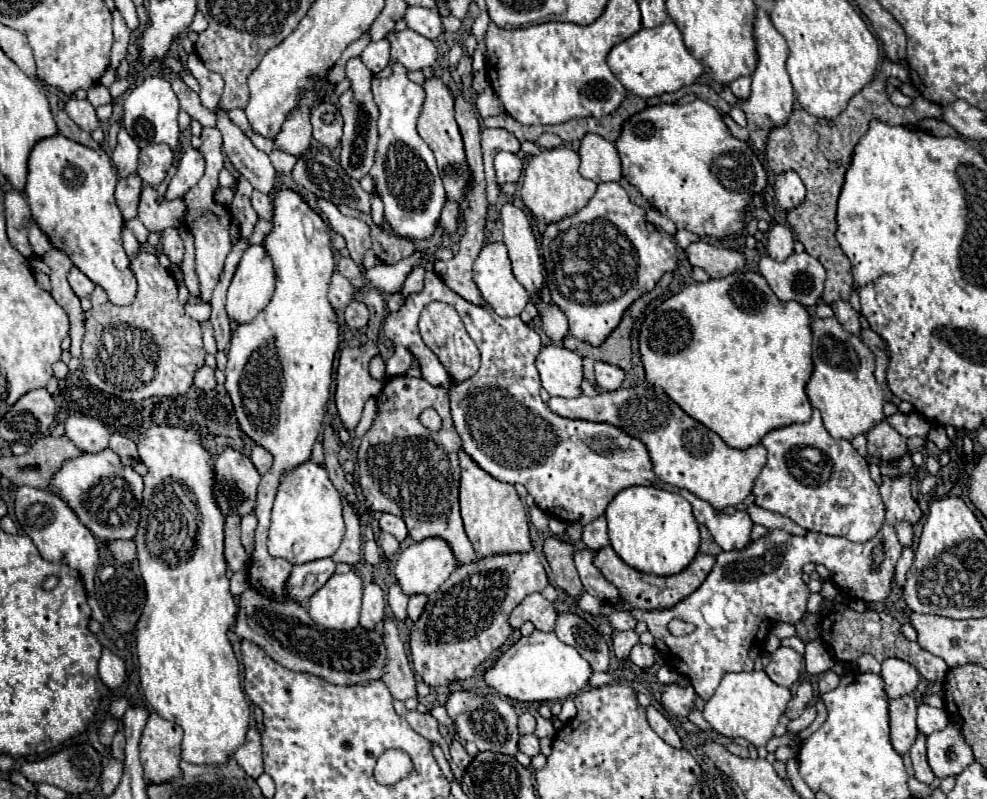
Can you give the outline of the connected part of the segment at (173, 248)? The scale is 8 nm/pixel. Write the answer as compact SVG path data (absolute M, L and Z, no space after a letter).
M168 228L162 232L162 248L164 248L164 254L170 258L170 262L182 264L184 246L176 228Z

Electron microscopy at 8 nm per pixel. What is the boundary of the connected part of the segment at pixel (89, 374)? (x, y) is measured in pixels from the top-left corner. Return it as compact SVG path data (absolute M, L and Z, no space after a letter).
M136 254L132 260L132 272L138 278L138 294L130 306L114 306L100 286L92 292L92 308L86 312L86 334L82 342L84 378L108 394L134 402L150 396L182 396L192 386L194 374L204 366L206 352L202 348L200 324L184 312L184 306L178 302L176 278L160 266L154 254Z

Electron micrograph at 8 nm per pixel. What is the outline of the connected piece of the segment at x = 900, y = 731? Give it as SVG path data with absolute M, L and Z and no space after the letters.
M912 696L890 700L890 740L898 754L906 754L918 736L916 700Z

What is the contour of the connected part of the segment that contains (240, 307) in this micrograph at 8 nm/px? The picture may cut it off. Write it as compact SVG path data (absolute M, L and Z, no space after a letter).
M250 246L238 268L236 268L236 274L232 278L232 284L228 288L228 296L226 296L226 312L228 312L228 318L236 324L248 324L252 322L258 312L264 310L264 306L270 302L272 298L272 292L274 292L274 268L272 268L272 260L270 256L266 254L266 250L262 246Z

